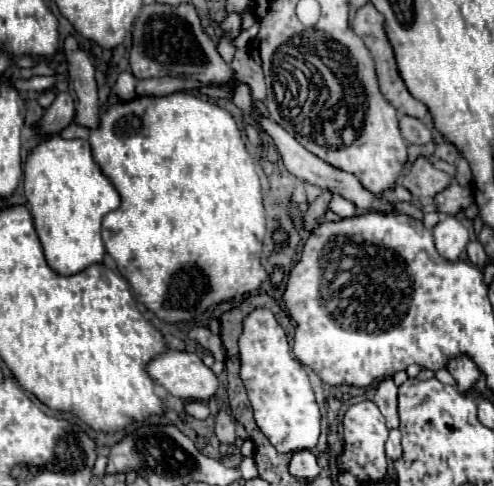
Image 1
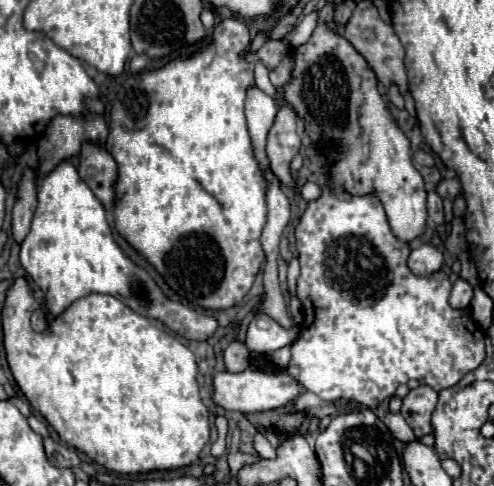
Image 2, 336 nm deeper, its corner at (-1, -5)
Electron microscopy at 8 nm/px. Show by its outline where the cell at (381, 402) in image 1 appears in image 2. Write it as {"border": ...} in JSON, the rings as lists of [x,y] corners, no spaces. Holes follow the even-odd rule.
{"border":[[[386,414],[386,418],[384,418],[384,424],[392,430],[392,434],[398,438],[398,440],[402,440],[402,442],[410,442],[410,440],[414,440],[414,432],[412,432],[412,428],[406,424],[406,420],[402,418],[402,414]]]}

